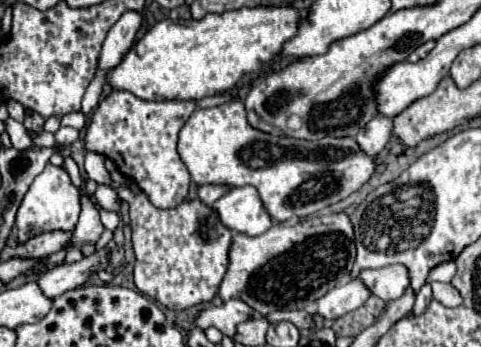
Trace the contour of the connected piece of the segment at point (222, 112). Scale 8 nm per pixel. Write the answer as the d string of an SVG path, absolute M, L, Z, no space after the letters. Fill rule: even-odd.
M240 99L212 107L196 109L184 123L178 135L178 155L188 167L192 181L198 185L254 185L260 191L262 203L278 221L292 217L308 217L324 207L330 207L352 193L360 191L376 171L376 157L368 157L354 137L322 137L316 141L302 141L294 137L274 137L248 125L246 109Z

